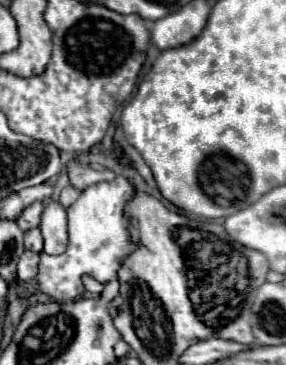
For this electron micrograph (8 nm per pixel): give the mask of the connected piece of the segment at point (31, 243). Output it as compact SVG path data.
M31 229L25 233L25 249L33 251L33 253L43 251L43 235L39 229Z

